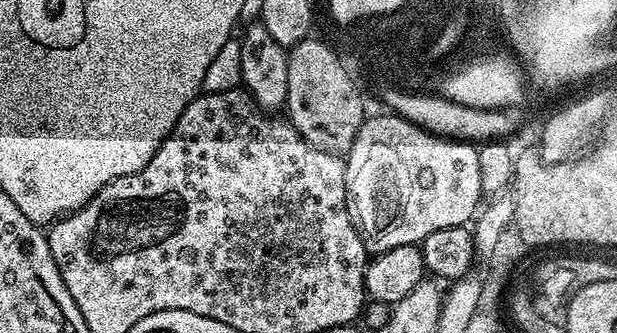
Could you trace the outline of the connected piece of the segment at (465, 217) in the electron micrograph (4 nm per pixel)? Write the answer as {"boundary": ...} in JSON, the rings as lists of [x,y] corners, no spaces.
{"boundary":[[[386,113],[388,115],[376,115],[365,118],[364,123],[358,129],[358,137],[354,137],[354,145],[349,149],[344,159],[346,169],[346,201],[348,202],[348,212],[350,221],[358,233],[358,237],[364,243],[364,250],[373,256],[386,253],[390,249],[398,249],[402,245],[423,244],[430,233],[438,229],[450,229],[451,227],[462,227],[473,222],[478,208],[481,206],[480,199],[484,195],[482,187],[482,174],[479,169],[479,150],[471,142],[446,139],[443,135],[434,135],[430,131],[425,131],[423,127],[415,127],[408,119],[403,119],[401,115]]]}

